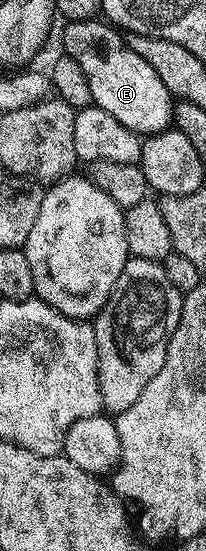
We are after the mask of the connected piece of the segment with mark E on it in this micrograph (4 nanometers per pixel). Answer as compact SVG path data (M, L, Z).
M95 18L73 19L63 25L63 54L74 57L74 61L82 65L82 73L86 73L86 81L90 81L95 106L106 109L110 117L118 117L126 129L141 137L169 130L173 122L172 94L162 85L162 77L128 47L125 36L113 24Z

